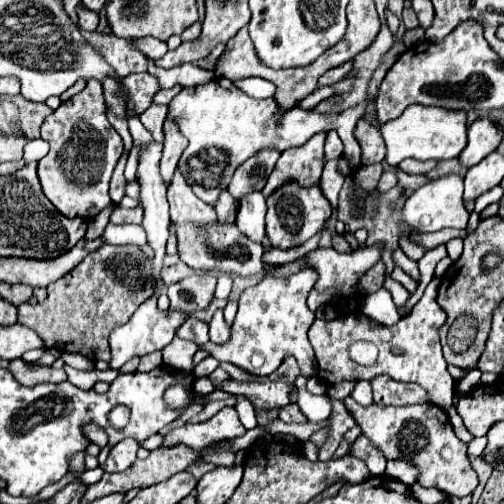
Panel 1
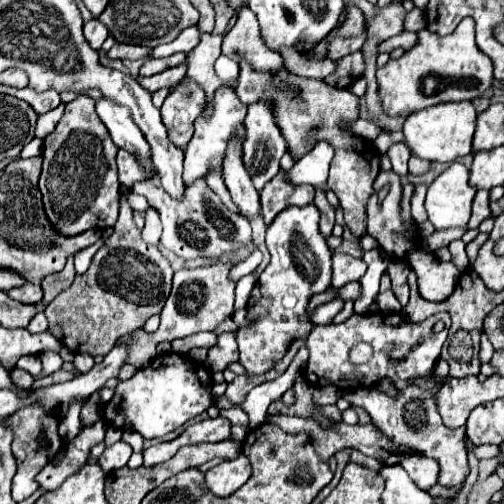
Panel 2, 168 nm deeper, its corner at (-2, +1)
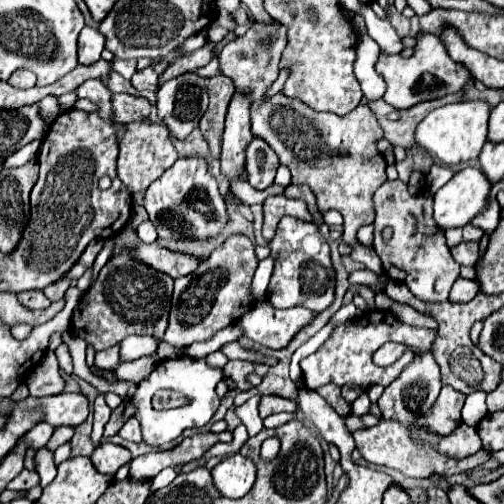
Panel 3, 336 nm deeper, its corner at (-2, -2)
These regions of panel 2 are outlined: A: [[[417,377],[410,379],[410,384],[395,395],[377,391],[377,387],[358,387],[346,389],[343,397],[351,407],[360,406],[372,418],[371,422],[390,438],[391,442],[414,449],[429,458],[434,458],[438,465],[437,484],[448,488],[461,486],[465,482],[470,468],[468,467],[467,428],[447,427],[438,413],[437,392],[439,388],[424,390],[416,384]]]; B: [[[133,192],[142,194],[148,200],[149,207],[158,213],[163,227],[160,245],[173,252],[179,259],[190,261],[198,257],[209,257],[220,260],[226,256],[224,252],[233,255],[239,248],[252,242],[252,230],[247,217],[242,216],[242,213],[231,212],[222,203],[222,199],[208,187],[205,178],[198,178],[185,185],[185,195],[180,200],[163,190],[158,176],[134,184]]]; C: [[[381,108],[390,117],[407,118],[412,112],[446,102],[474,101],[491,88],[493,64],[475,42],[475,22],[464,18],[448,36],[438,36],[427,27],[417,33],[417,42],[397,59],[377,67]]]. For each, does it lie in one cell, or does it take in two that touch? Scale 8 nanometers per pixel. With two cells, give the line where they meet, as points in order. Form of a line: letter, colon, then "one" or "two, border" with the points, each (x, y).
A: one
B: one
C: one

